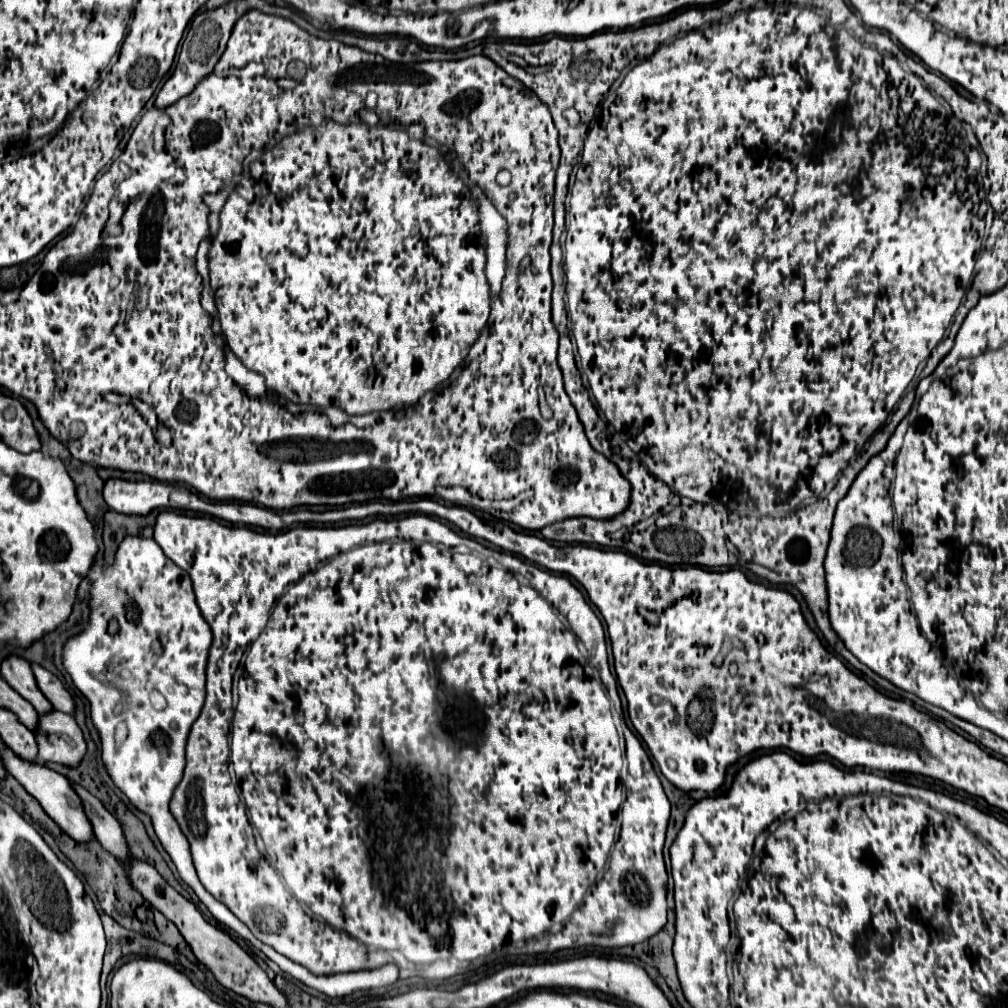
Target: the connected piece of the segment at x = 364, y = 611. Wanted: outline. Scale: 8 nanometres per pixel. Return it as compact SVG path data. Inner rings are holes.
M164 510L156 518L154 540L160 544L164 554L178 568L182 568L184 572L190 574L194 594L196 594L196 602L200 606L204 620L210 624L210 630L212 630L212 644L210 644L208 664L206 664L206 676L208 676L206 678L206 704L204 704L198 720L192 724L192 730L190 730L190 736L188 736L188 746L186 746L186 760L188 760L186 770L184 770L184 778L180 780L180 784L174 790L174 796L172 796L172 802L170 802L170 812L176 818L180 830L188 836L190 854L192 854L198 878L204 884L204 888L216 900L226 904L228 910L238 920L242 920L258 940L262 940L264 944L270 944L276 952L292 958L292 962L302 964L304 968L308 968L314 974L326 976L326 974L338 974L338 972L368 970L368 968L376 968L376 966L382 966L382 964L394 963L399 968L399 978L405 980L407 978L402 978L402 968L426 966L426 964L434 964L438 960L456 958L460 962L466 962L468 964L467 972L477 969L488 961L488 956L496 958L498 954L494 954L494 950L506 952L506 954L536 954L544 953L546 950L556 952L556 950L580 948L580 946L620 948L620 946L640 944L640 942L648 940L650 936L658 934L664 928L666 912L668 912L668 904L666 904L668 874L666 866L664 866L664 858L662 858L662 848L664 848L664 838L666 838L668 818L670 818L670 802L664 794L660 778L654 772L646 750L642 748L637 736L634 733L632 734L631 730L627 730L621 700L618 690L616 690L616 680L610 674L610 666L608 666L606 638L604 638L602 622L598 620L594 610L586 604L582 592L566 576L552 574L548 570L534 566L534 564L526 564L517 555L493 550L480 544L474 538L460 536L450 526L425 514L408 514L402 520L374 520L374 522L368 522L368 524L348 524L348 526L334 526L334 528L292 528L292 530L280 532L280 534L268 534L268 532L264 534L264 532L256 532L256 530L250 530L250 528L244 528L244 526L242 528L228 528L228 526L222 526L220 522L216 522L212 518L204 518L204 516L186 516L186 514L178 514L178 512L172 512L172 510ZM516 574L524 576L528 580L528 584L518 582ZM244 654L246 654L244 675L240 678L238 706L234 710L232 708L232 678L234 678L234 672L236 672ZM616 729L618 732L630 731L630 734L624 734L625 756L628 760L628 764L624 768L624 780L622 780L622 750L620 750L620 744L618 744ZM304 906L308 906L316 916L322 916L322 920L316 920L310 914L306 914Z

